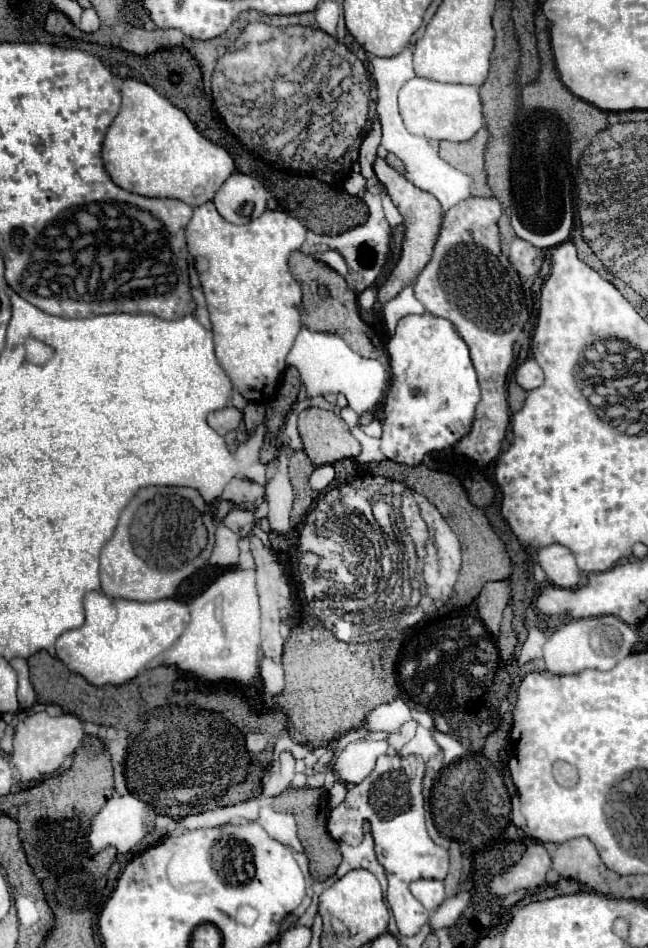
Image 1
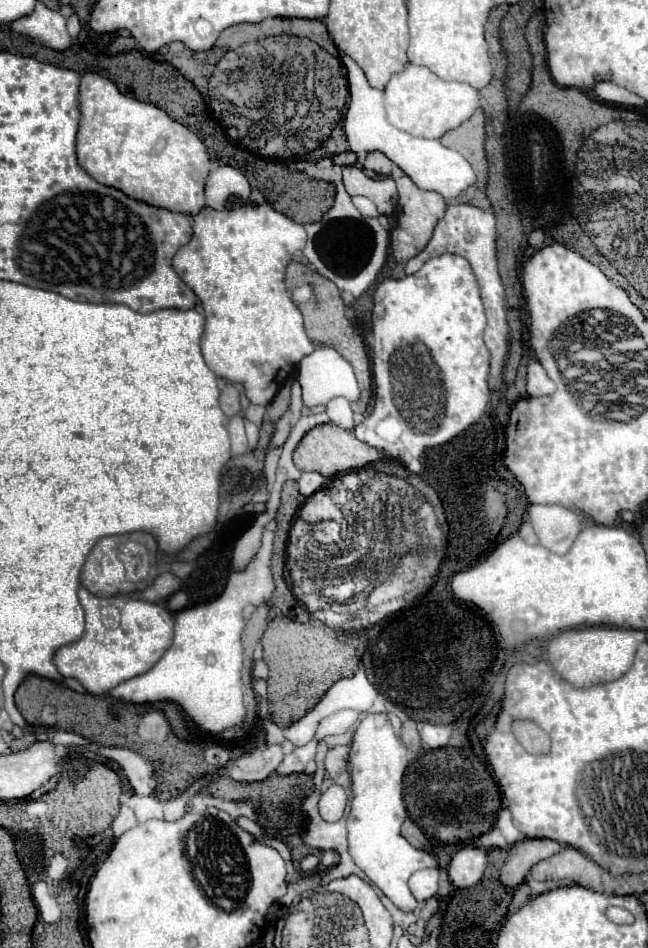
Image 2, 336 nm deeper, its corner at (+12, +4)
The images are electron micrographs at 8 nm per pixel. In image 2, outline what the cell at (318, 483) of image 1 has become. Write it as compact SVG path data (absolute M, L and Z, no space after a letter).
M303 472L297 484L299 484L299 492L303 496L311 496L313 492L317 492L323 486L323 482L325 482L325 478L319 472Z

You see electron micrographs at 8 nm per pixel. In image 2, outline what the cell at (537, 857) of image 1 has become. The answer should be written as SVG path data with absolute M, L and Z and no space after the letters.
M523 840L517 842L509 860L503 864L501 868L501 876L499 880L507 886L507 888L515 888L519 884L523 884L527 872L531 870L531 866L535 866L537 862L557 854L563 846L557 844L555 840Z

